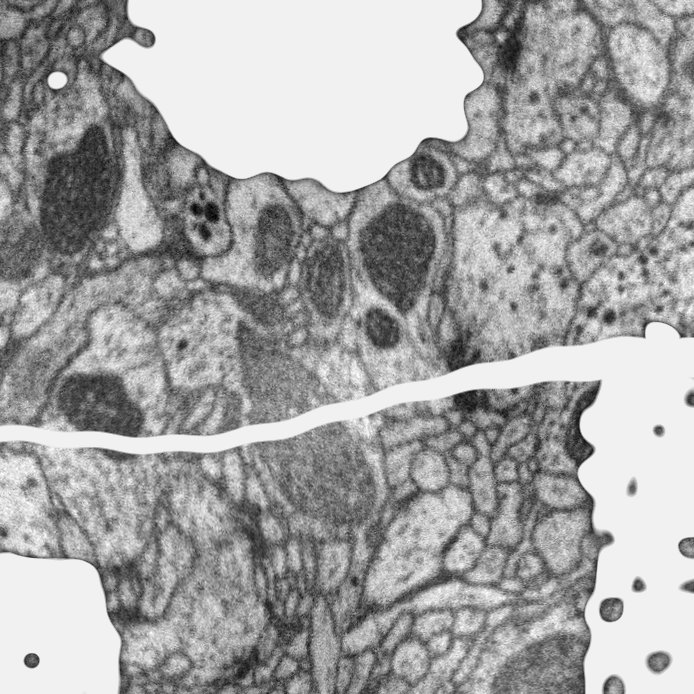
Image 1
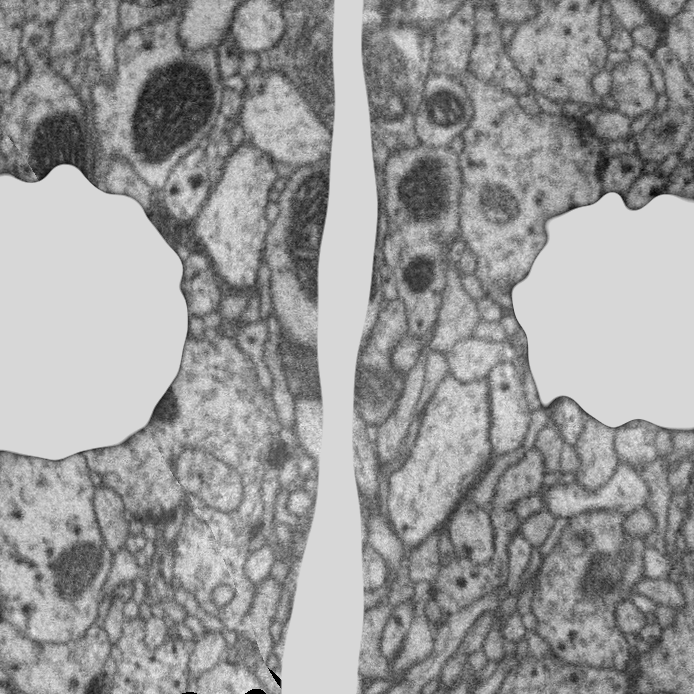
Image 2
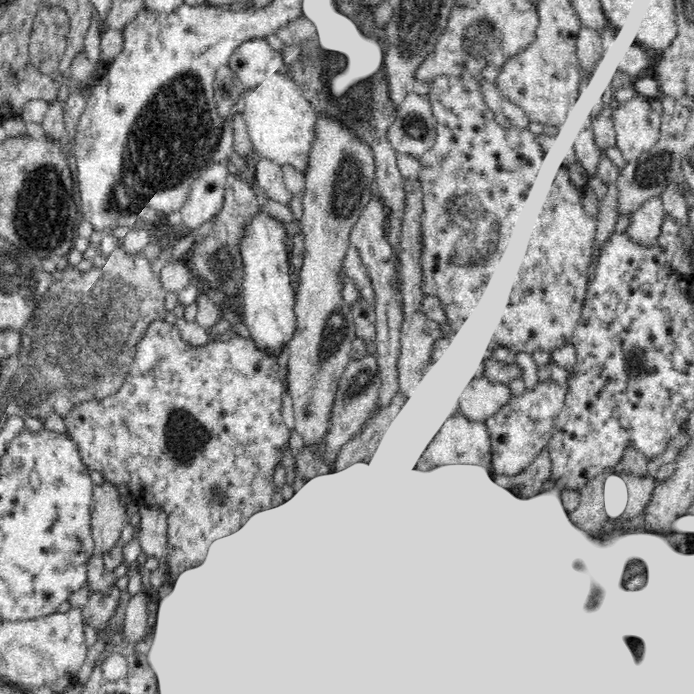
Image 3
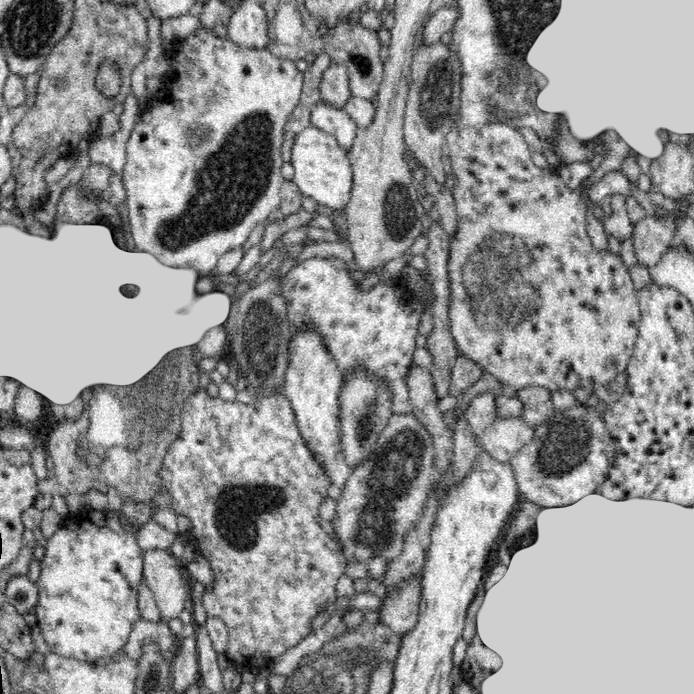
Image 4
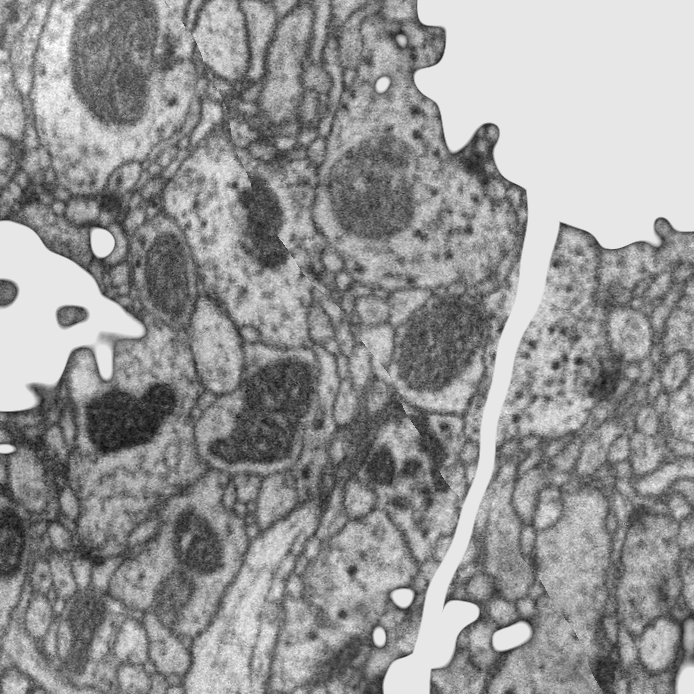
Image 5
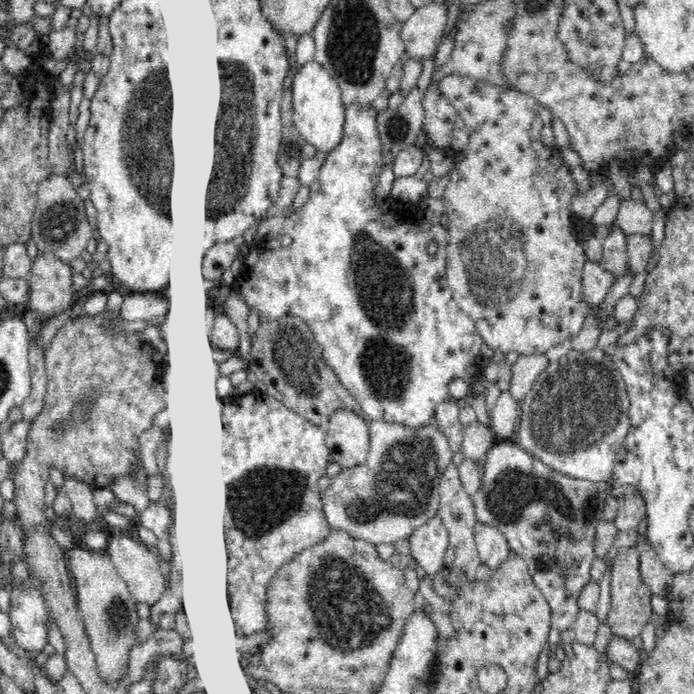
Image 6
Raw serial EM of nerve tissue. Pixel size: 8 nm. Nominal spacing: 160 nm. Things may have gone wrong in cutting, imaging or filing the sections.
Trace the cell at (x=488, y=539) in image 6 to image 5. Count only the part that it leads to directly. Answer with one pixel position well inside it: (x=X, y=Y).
(x=360, y=500)

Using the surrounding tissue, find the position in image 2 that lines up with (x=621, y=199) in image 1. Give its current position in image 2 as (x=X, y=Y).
(x=659, y=113)

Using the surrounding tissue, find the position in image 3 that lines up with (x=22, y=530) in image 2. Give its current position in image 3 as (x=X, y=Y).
(x=17, y=517)

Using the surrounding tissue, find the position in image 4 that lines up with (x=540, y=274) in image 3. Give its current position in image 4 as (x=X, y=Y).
(x=580, y=314)

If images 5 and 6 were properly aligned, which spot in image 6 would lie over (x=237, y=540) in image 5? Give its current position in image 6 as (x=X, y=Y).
(x=398, y=606)

